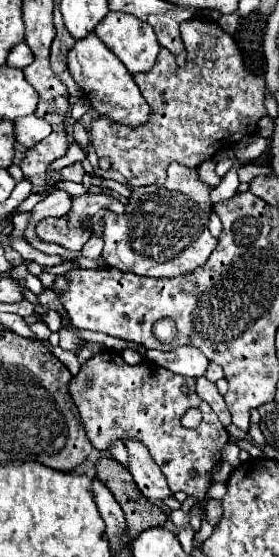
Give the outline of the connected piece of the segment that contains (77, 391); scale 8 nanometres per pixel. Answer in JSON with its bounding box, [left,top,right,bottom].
[68,354,230,500]

